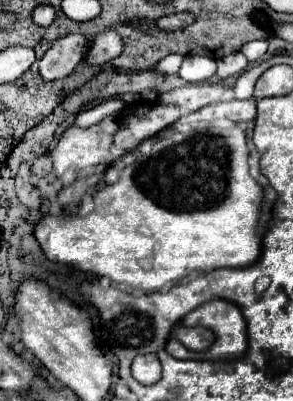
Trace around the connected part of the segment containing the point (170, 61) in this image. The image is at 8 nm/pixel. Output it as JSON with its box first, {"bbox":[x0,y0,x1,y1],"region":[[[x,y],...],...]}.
{"bbox":[156,54,184,74],"region":[[[170,54],[170,56],[166,56],[164,60],[160,60],[160,62],[158,62],[156,70],[158,70],[158,72],[162,72],[162,74],[176,74],[176,72],[180,70],[182,58],[184,58],[182,54]]]}

